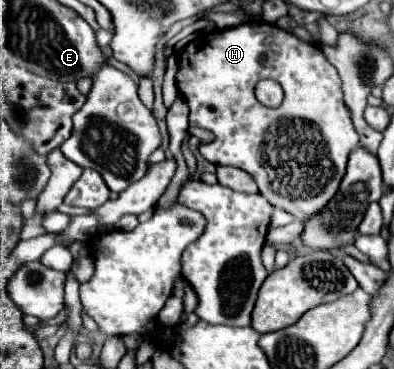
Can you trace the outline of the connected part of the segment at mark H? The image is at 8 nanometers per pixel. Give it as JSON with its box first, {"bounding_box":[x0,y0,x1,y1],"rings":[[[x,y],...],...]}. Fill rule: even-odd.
{"bounding_box":[177,20,359,220],"rings":[[[255,20],[237,28],[199,34],[185,46],[179,62],[177,88],[189,106],[189,124],[205,128],[215,136],[211,142],[201,144],[201,156],[215,166],[235,166],[249,172],[259,180],[259,190],[269,204],[291,212],[297,220],[305,220],[325,208],[345,176],[347,158],[359,144],[359,136],[343,104],[341,78],[335,66],[325,60],[321,48],[299,40],[275,24]],[[263,78],[273,78],[283,86],[285,100],[279,108],[267,108],[255,98],[255,84]]]}

